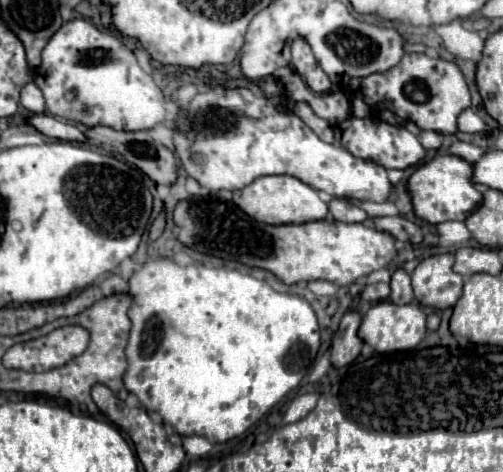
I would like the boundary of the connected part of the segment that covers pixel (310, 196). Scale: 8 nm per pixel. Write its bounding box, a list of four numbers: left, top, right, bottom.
[232,176,328,224]

